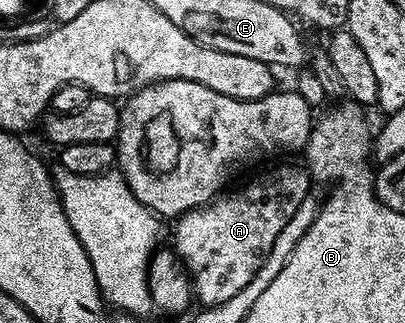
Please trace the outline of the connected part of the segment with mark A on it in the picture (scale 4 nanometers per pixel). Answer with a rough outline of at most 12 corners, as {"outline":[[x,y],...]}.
{"outline":[[282,164],[177,217],[172,248],[199,305],[240,294],[296,206]]}

